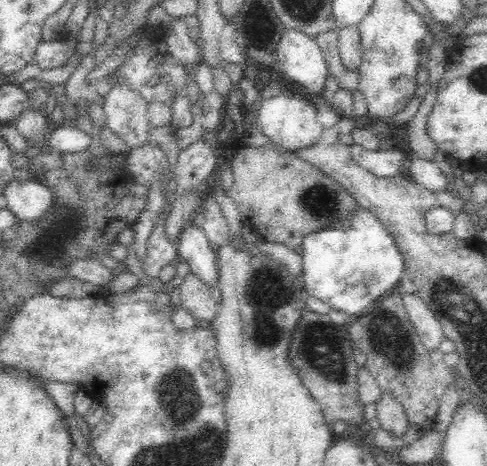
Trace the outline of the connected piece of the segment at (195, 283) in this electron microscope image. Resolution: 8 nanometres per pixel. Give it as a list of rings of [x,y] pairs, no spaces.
[[[188,274],[179,288],[182,309],[194,316],[194,319],[212,321],[220,311],[220,305],[212,298],[210,287],[195,275]]]

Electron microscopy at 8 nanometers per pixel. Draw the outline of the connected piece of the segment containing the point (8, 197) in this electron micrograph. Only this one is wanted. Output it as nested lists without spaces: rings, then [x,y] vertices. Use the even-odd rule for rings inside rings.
[[[13,177],[4,186],[6,206],[22,222],[34,222],[42,218],[51,208],[52,198],[52,190],[40,178],[19,182]]]

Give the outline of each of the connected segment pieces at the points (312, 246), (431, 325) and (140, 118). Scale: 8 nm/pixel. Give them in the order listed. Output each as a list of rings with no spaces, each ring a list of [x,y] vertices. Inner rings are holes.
[[[358,207],[349,220],[340,221],[331,227],[311,232],[302,241],[302,286],[309,296],[318,298],[335,310],[347,315],[361,317],[376,301],[396,289],[405,278],[405,263],[394,239],[376,215]]]
[[[402,292],[402,301],[404,301],[407,317],[410,318],[414,329],[417,330],[423,345],[428,350],[439,350],[440,344],[445,340],[444,332],[441,323],[429,310],[426,302],[418,292],[414,292],[414,294]]]
[[[116,78],[113,86],[101,101],[106,120],[105,126],[126,142],[130,149],[138,148],[149,140],[148,104],[137,92],[134,92],[123,78]]]

